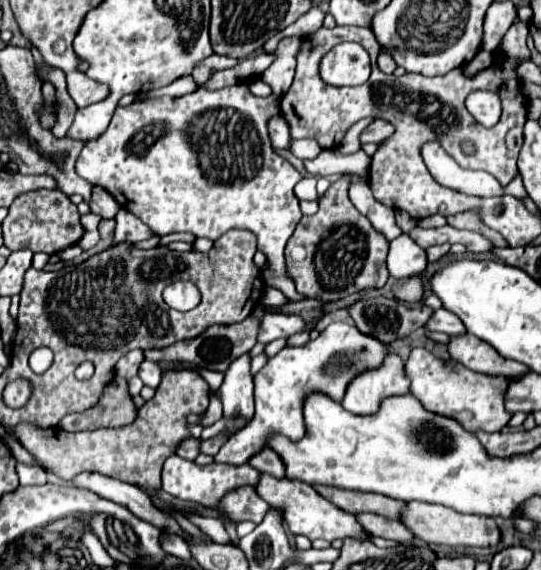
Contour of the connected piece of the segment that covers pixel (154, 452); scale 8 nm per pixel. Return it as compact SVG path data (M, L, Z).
M166 371L154 397L138 409L134 423L126 427L68 433L58 427L38 429L22 423L16 427L16 435L18 439L54 439L54 473L64 481L70 481L80 471L98 471L132 485L160 489L164 461L176 455L178 445L190 437L186 417L192 411L200 415L208 409L208 391L208 383L196 371Z

